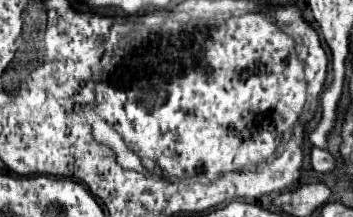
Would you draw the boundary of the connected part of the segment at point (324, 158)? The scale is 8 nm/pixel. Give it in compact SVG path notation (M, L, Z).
M312 147L312 151L310 151L310 163L312 163L314 171L320 171L320 173L326 173L326 171L334 169L334 157L326 149Z

